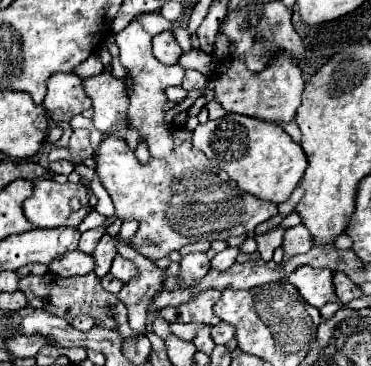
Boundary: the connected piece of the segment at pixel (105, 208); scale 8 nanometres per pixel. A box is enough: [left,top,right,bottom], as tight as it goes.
[91,171,115,217]

